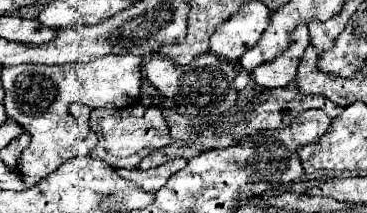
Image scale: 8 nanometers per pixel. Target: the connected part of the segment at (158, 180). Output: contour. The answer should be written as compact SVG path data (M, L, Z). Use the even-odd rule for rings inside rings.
M175 159L169 161L157 169L149 169L149 171L141 171L141 169L133 169L133 171L125 171L125 169L115 169L117 175L121 175L123 179L133 181L137 187L141 187L143 191L157 191L165 185L165 181L177 173L179 169L183 169L187 165L185 159Z

